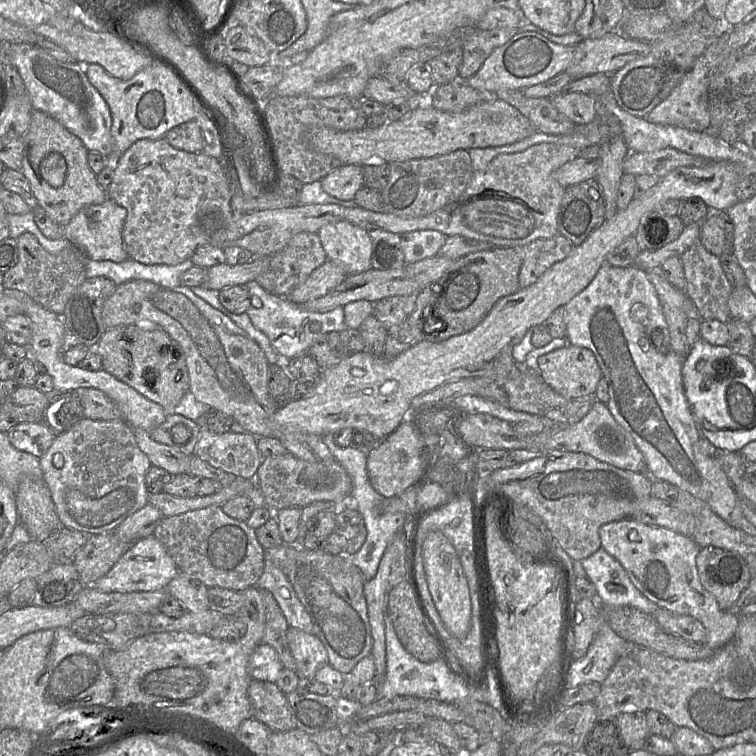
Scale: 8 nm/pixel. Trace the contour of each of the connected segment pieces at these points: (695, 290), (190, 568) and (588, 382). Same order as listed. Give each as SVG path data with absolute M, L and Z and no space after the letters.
M698 240L680 256L680 259L686 279L685 293L698 310L700 319L728 323L730 321L728 299L734 287L725 276L719 257L706 250Z
M218 505L163 517L153 536L165 547L179 573L200 580L207 588L244 591L257 585L264 570L264 548L257 539L255 529L244 521L229 517Z
M568 344L538 358L542 379L569 400L594 397L602 371L593 352Z

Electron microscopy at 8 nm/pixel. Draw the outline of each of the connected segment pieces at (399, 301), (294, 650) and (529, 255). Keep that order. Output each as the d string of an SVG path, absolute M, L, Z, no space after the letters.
M416 294L384 298L373 305L375 317L390 329L405 322L411 315L416 305Z
M288 627L286 639L299 677L314 678L314 674L329 663L327 651L316 635Z
M563 235L536 239L520 248L522 265L518 282L520 288L535 283L553 264L564 260L574 246Z

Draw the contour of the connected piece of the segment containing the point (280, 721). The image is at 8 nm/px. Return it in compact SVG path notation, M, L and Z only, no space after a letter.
M252 679L248 697L252 717L271 731L289 731L295 728L286 694L275 683Z

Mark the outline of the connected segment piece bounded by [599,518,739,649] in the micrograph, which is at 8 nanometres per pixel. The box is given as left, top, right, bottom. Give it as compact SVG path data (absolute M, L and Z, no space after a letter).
M625 518L603 525L599 529L599 536L602 548L622 565L632 584L642 595L660 609L691 616L703 624L706 630L704 645L711 649L719 649L734 637L739 616L733 610L722 609L715 596L702 586L696 565L700 547L691 537L663 527L646 525L633 518Z

